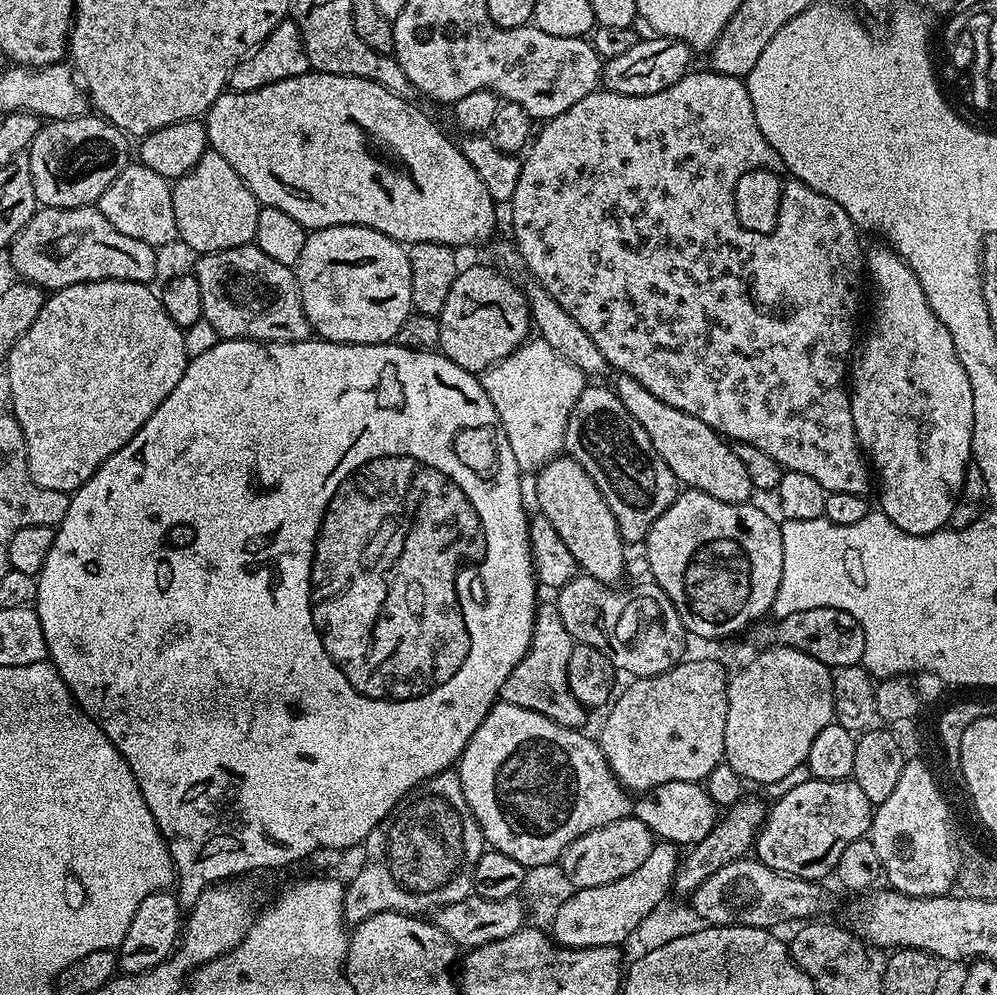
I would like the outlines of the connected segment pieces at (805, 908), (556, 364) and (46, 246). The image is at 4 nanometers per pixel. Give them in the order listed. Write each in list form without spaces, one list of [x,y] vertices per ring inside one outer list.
[[[741,858],[714,870],[698,890],[690,894],[690,905],[711,926],[741,924],[747,928],[779,929],[779,924],[824,918],[836,908],[836,896],[819,880],[803,880],[774,870],[755,858]]]
[[[539,338],[529,339],[483,373],[482,383],[490,402],[494,402],[494,410],[498,410],[510,450],[552,458],[563,449],[566,422],[570,410],[574,410],[574,402],[578,402],[578,394],[586,386],[586,377],[582,370],[566,362],[554,346]]]
[[[37,207],[36,213],[26,222],[26,226],[17,234],[10,245],[12,252],[12,268],[21,281],[37,284],[45,290],[55,290],[88,284],[91,280],[125,280],[135,284],[148,284],[156,276],[157,249],[146,242],[138,242],[138,238],[130,238],[126,234],[118,234],[110,222],[100,212],[99,207],[86,208],[46,208]]]

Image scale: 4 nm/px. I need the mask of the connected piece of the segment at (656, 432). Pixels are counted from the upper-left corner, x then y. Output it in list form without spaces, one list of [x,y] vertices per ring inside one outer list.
[[[620,374],[615,377],[614,391],[622,406],[630,410],[630,414],[650,434],[650,442],[654,450],[670,466],[677,481],[685,489],[693,488],[702,494],[710,494],[710,498],[718,498],[718,502],[731,504],[747,504],[754,491],[746,469],[738,459],[735,447],[720,433],[715,432],[706,422],[698,422],[690,414],[682,410],[674,410],[674,406],[666,406],[660,398],[654,398],[648,390],[634,378]]]

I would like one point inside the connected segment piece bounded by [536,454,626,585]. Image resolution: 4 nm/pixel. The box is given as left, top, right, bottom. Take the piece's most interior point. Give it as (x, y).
(564, 492)

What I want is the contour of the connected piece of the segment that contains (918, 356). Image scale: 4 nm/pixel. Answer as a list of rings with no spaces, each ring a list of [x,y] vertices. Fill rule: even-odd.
[[[887,246],[881,248],[867,249],[866,252],[866,276],[872,279],[872,288],[876,291],[876,301],[873,302],[872,308],[876,313],[872,316],[872,329],[868,332],[868,341],[863,344],[858,352],[858,359],[854,364],[854,371],[850,376],[850,395],[852,398],[852,413],[854,414],[854,430],[856,431],[856,441],[860,443],[861,449],[866,453],[871,467],[880,475],[880,504],[879,511],[884,513],[898,530],[906,534],[915,536],[925,536],[931,532],[941,531],[948,524],[950,514],[954,506],[958,503],[958,497],[964,490],[964,479],[969,464],[973,463],[972,459],[972,435],[974,434],[974,390],[970,386],[970,378],[966,374],[966,366],[958,358],[958,350],[954,346],[952,332],[934,314],[914,270],[910,270],[902,257]]]

